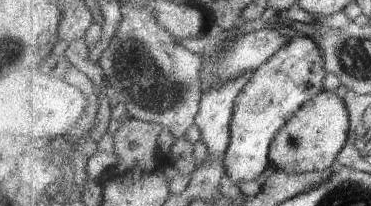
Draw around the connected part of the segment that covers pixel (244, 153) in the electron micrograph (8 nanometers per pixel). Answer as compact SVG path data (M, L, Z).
M292 31L290 34L292 40L254 71L251 81L237 97L232 118L232 138L223 159L225 173L235 185L242 180L262 181L272 170L269 153L278 131L305 103L324 90L329 72L325 69L321 48L317 47L311 36L294 36Z

